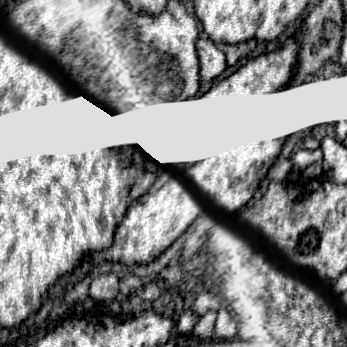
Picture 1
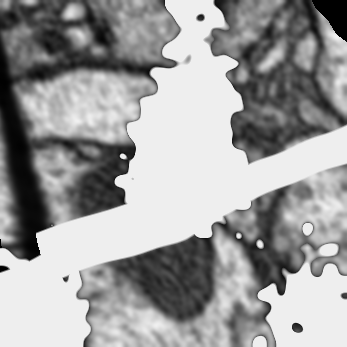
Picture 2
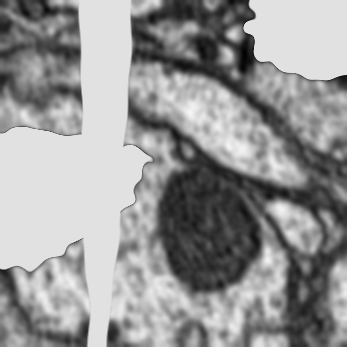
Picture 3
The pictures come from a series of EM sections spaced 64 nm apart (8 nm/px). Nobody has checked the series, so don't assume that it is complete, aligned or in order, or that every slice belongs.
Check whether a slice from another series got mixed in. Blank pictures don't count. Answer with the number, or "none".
none

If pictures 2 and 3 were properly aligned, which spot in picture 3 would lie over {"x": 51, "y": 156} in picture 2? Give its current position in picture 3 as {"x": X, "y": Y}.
{"x": 159, "y": 138}

